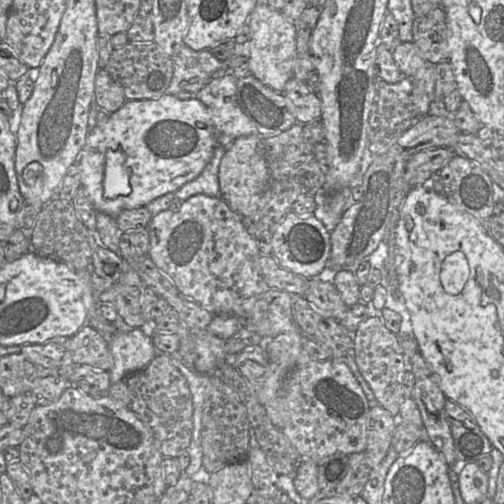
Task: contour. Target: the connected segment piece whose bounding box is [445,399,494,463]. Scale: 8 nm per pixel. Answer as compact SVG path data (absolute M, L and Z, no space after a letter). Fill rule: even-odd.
M447 399L445 413L457 460L477 463L483 456L490 455L494 447L469 411Z

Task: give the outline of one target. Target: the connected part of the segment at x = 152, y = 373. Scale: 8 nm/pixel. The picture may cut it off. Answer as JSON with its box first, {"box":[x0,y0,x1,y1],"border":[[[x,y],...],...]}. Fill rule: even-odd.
{"box":[108,353,193,458],"border":[[[160,353],[142,370],[112,383],[108,394],[122,401],[152,431],[164,457],[177,458],[188,450],[193,433],[193,400],[184,375],[166,353]]]}

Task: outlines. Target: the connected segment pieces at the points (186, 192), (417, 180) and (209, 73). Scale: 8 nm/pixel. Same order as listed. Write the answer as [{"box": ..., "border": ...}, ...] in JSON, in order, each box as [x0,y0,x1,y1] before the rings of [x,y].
[{"box":[175,145,228,202],"border":[[[217,145],[214,150],[213,157],[201,174],[178,189],[175,192],[175,198],[179,199],[181,202],[184,202],[188,198],[197,194],[220,198],[221,191],[219,186],[218,171],[221,159],[227,148],[228,147]]]},{"box":[407,148,456,187],"border":[[[432,148],[414,154],[407,161],[408,183],[411,187],[423,186],[456,155],[449,148]]]},{"box":[165,45,221,96],"border":[[[182,45],[172,60],[173,76],[165,91],[172,96],[179,92],[197,93],[221,66],[210,50],[195,51],[187,45]]]}]

